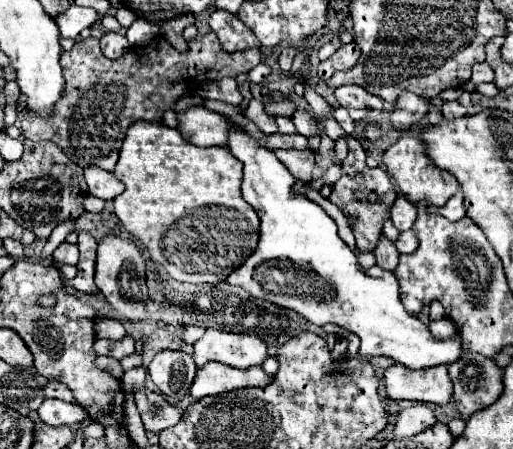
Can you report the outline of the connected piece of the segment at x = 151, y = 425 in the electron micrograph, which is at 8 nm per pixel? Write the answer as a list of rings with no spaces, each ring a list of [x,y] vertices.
[[[150,389],[136,391],[136,405],[142,417],[144,429],[152,433],[160,433],[172,425],[178,425],[184,415],[184,409],[170,403],[162,393],[150,391]]]

